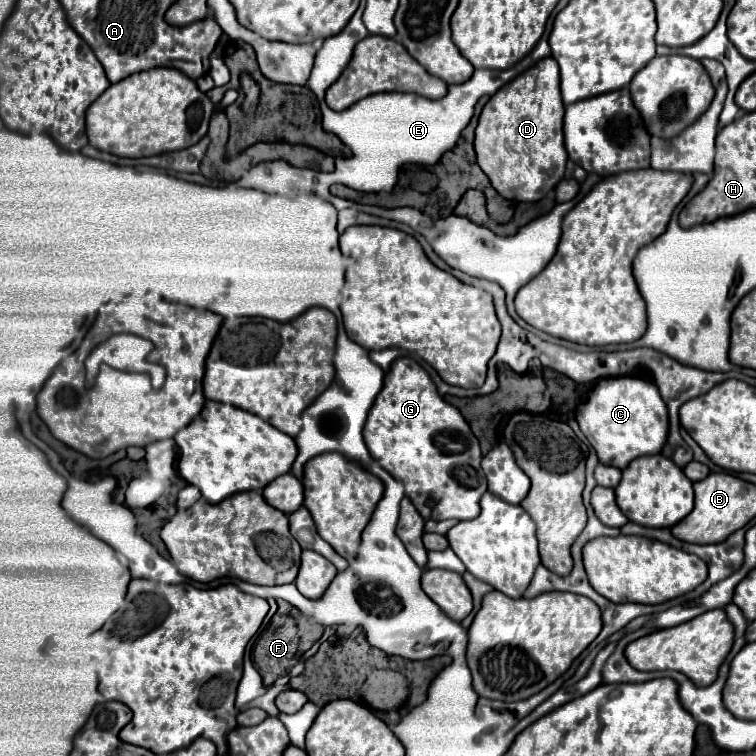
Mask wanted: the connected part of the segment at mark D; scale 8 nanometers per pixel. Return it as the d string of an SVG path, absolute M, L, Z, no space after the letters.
M551 56L539 60L539 64L519 74L489 98L481 110L475 130L475 152L477 164L489 176L493 188L507 200L537 202L563 178L567 164L567 152L563 144L563 100L559 90L559 66Z

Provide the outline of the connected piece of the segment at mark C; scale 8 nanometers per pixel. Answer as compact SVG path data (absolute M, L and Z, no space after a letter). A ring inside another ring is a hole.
M615 376L599 380L575 414L581 432L595 448L599 462L625 468L633 458L661 452L667 438L667 406L653 382L635 376Z

